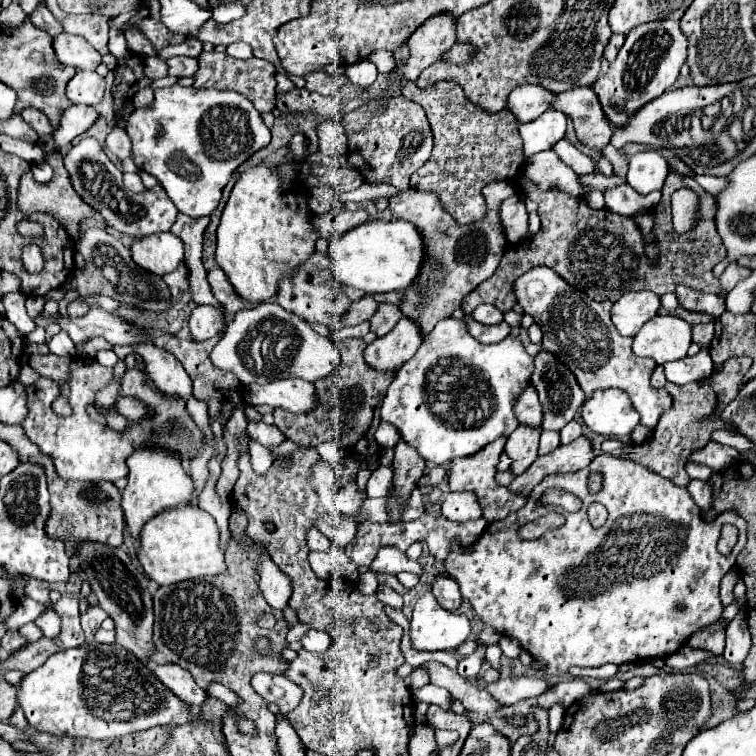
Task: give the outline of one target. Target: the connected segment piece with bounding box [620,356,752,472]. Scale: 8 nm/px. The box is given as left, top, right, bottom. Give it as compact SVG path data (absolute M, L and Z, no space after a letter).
M730 358L726 362L726 366L720 372L714 372L710 378L700 380L700 382L690 382L686 386L674 386L674 384L666 384L666 392L674 398L674 404L670 410L666 410L662 414L662 418L658 420L658 424L654 426L654 434L650 434L650 438L642 444L642 446L632 446L632 448L624 448L620 458L624 460L632 460L636 464L646 466L648 470L654 472L654 458L668 458L668 446L672 450L672 458L674 456L690 456L690 452L694 452L696 448L704 448L710 442L710 434L716 428L726 428L726 430L734 430L730 426L726 426L720 416L718 416L718 408L730 404L736 394L739 392L740 380L742 376L748 372L748 368L752 366L752 358Z

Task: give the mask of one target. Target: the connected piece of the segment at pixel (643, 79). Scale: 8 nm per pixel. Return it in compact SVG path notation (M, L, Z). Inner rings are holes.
M648 22L632 28L616 60L610 64L610 70L592 86L598 94L606 120L614 128L626 126L642 106L662 96L676 82L684 62L686 36L682 34L678 22Z

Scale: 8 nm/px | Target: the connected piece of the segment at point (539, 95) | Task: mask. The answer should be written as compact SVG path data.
M518 86L510 92L506 108L520 124L532 122L550 108L552 98L554 94L550 94L550 90L542 90L540 86Z

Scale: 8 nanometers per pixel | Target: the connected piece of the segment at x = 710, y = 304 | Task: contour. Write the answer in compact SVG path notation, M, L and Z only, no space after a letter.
M676 286L678 290L674 292L680 306L688 312L698 312L698 314L710 314L714 318L718 318L724 310L726 310L726 304L724 304L724 298L716 296L716 294L708 294L708 292L698 292L698 290L692 290L688 286Z

